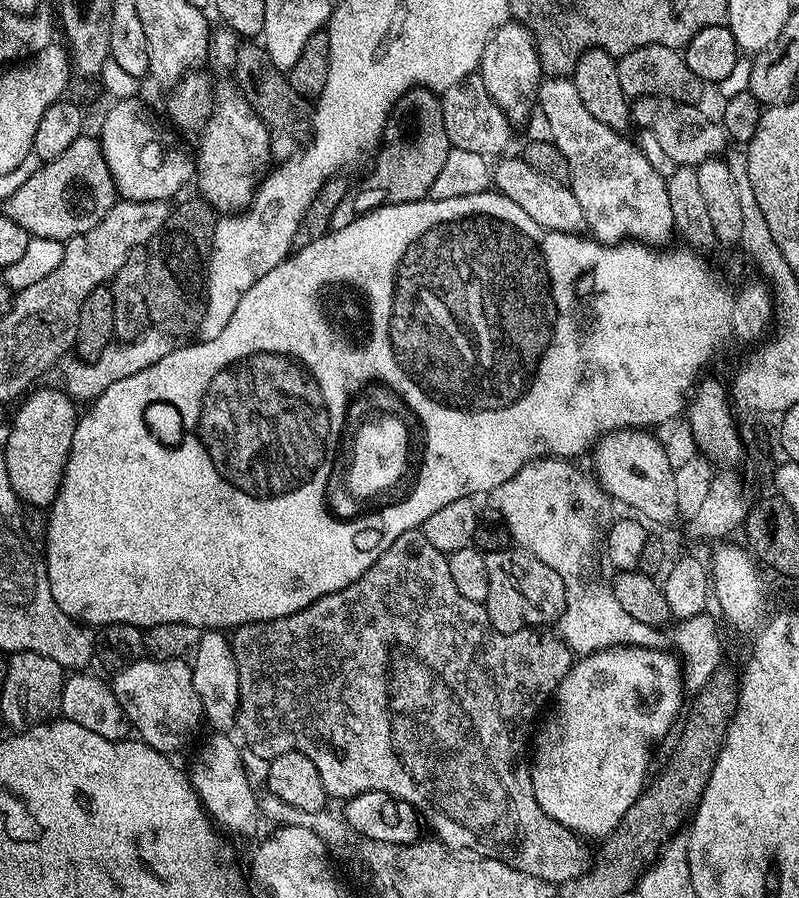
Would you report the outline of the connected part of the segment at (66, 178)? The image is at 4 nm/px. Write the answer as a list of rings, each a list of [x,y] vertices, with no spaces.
[[[85,134],[78,137],[58,158],[41,163],[40,169],[30,174],[30,178],[22,182],[22,186],[18,186],[18,190],[14,190],[14,194],[10,194],[8,199],[3,201],[2,212],[14,222],[18,222],[18,226],[22,226],[22,230],[26,230],[29,237],[54,238],[67,242],[78,234],[86,234],[86,230],[94,230],[94,226],[98,226],[98,222],[102,222],[102,218],[110,214],[117,199],[114,178],[111,177],[110,167],[103,157],[99,139],[95,135]]]

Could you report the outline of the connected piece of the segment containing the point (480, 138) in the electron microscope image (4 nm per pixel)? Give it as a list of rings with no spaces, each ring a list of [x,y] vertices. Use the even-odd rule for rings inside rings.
[[[479,74],[470,75],[447,88],[439,97],[438,115],[446,126],[447,143],[458,150],[470,150],[487,158],[496,158],[507,153],[504,151],[512,144],[514,125],[508,121],[498,102],[490,98],[490,90],[486,90]]]

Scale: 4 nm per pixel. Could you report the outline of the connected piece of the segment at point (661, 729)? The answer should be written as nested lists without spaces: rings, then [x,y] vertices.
[[[656,646],[601,648],[599,652],[591,652],[588,656],[579,657],[566,674],[566,678],[562,678],[562,682],[556,688],[554,703],[551,705],[551,707],[553,706],[552,713],[549,714],[544,729],[537,736],[534,736],[534,751],[530,756],[530,771],[532,773],[532,793],[538,802],[538,806],[542,806],[542,810],[550,818],[554,818],[554,822],[566,826],[581,838],[589,838],[588,836],[603,838],[608,836],[618,826],[618,822],[626,814],[626,810],[630,810],[630,806],[634,806],[634,802],[644,791],[646,781],[650,776],[648,767],[652,764],[652,751],[655,750],[656,743],[671,730],[676,715],[678,715],[677,720],[681,715],[682,709],[685,707],[684,696],[686,697],[686,685],[682,675],[681,661],[679,664],[670,653],[659,652]]]

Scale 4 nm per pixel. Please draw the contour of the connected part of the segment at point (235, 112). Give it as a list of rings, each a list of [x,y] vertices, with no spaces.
[[[239,94],[228,96],[217,103],[212,109],[212,115],[205,122],[199,133],[200,149],[194,152],[195,177],[194,184],[200,187],[199,195],[206,201],[209,208],[220,214],[240,214],[248,208],[256,195],[258,181],[265,175],[264,167],[272,156],[272,140],[268,125],[263,124],[244,97]]]

